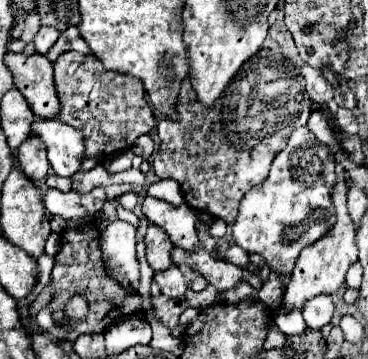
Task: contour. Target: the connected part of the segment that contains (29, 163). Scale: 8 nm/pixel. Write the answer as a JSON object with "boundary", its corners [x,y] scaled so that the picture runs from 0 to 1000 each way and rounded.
{"boundary":[[[79,379],[52,412],[46,412],[46,446],[57,474],[84,501],[111,501],[133,485],[133,446],[122,401],[106,390],[106,379]]]}

